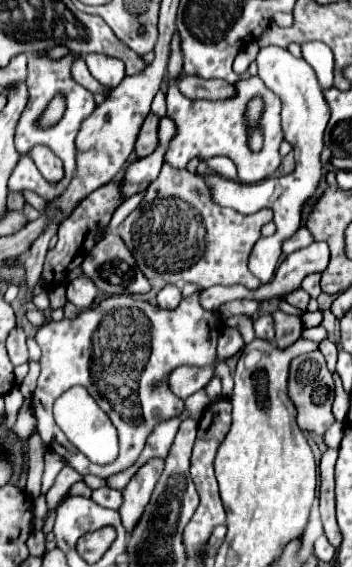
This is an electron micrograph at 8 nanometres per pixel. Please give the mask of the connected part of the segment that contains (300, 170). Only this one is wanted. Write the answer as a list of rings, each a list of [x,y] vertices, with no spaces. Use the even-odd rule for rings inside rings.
[[[262,47],[256,57],[256,63],[258,63],[258,77],[282,101],[282,131],[284,131],[284,139],[292,143],[294,147],[296,169],[294,173],[284,175],[280,179],[266,179],[254,185],[230,181],[218,175],[206,175],[206,181],[212,187],[212,199],[222,207],[232,207],[240,213],[252,213],[264,207],[274,211],[276,233],[264,239],[258,239],[248,261],[250,273],[254,273],[254,277],[258,277],[262,283],[268,283],[276,273],[276,267],[282,255],[282,243],[300,229],[302,207],[316,193],[320,185],[320,179],[322,179],[320,153],[324,149],[324,131],[330,121],[330,109],[326,105],[326,99],[322,95],[322,87],[316,79],[314,69],[304,59],[296,59],[290,51],[280,49],[280,47]]]

